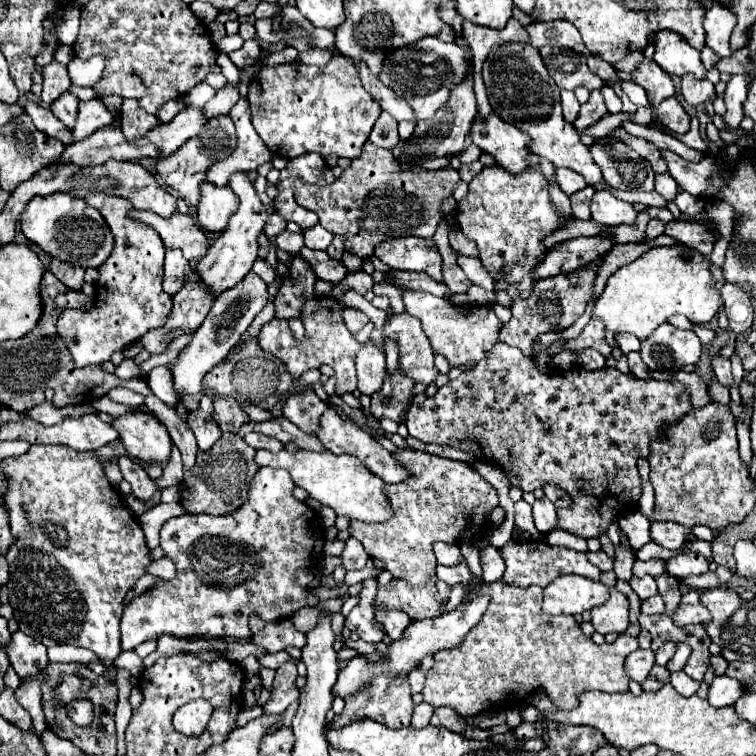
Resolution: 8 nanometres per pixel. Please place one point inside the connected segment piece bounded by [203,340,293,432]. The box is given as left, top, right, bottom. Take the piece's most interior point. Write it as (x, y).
(251, 375)

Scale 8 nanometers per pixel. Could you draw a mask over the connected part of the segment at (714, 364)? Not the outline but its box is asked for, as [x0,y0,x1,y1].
[711,354,733,386]

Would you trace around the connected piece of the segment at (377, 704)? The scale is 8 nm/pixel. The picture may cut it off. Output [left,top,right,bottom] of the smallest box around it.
[324,674,413,733]

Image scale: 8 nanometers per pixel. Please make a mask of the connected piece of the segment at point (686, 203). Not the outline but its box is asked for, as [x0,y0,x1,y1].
[675,190,705,218]

